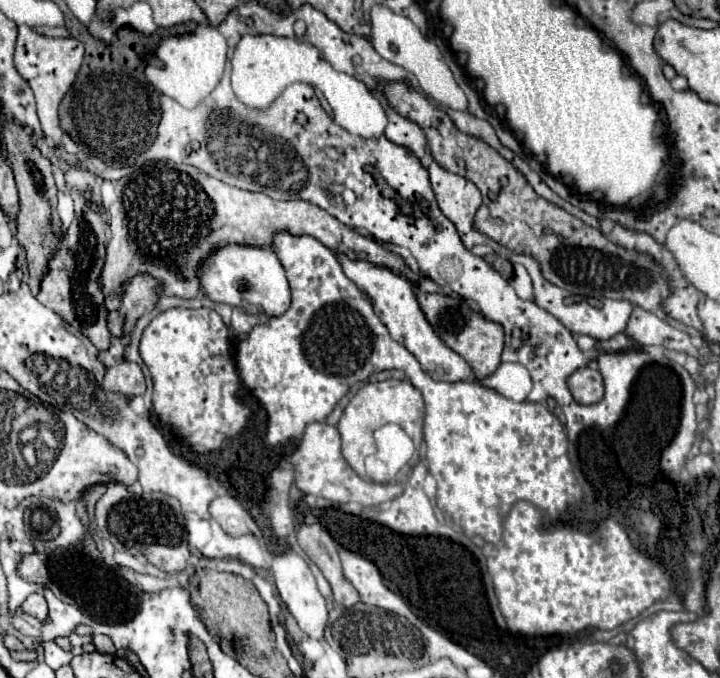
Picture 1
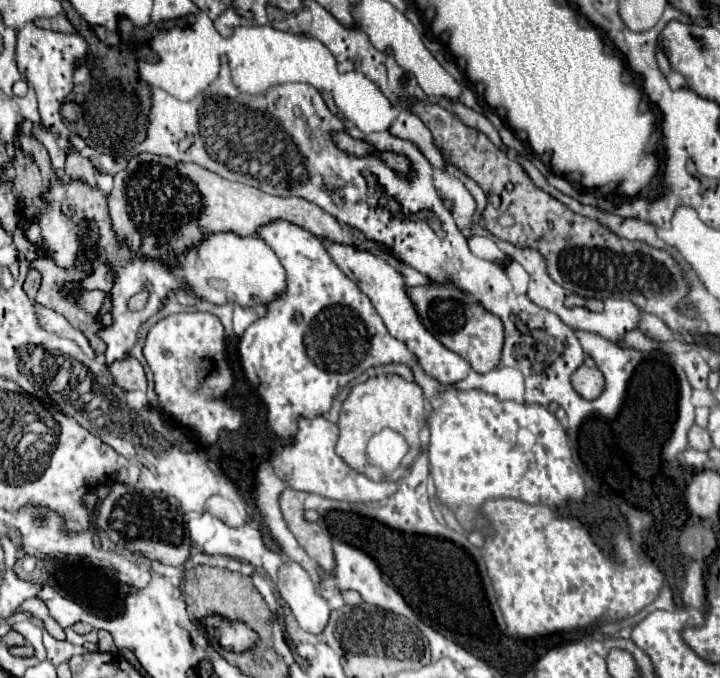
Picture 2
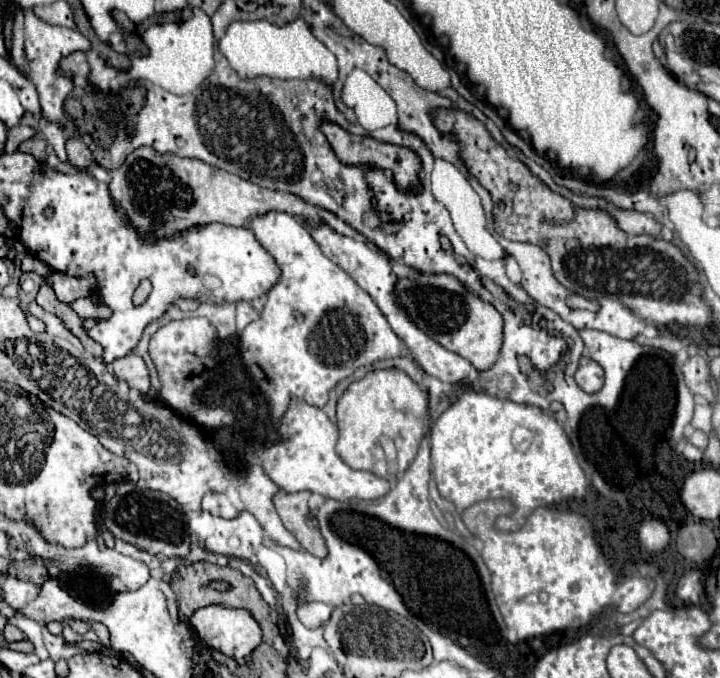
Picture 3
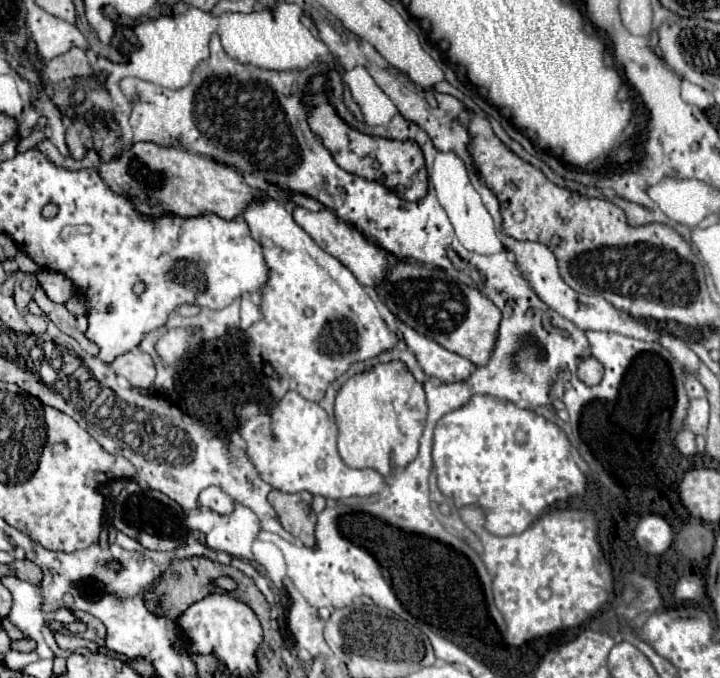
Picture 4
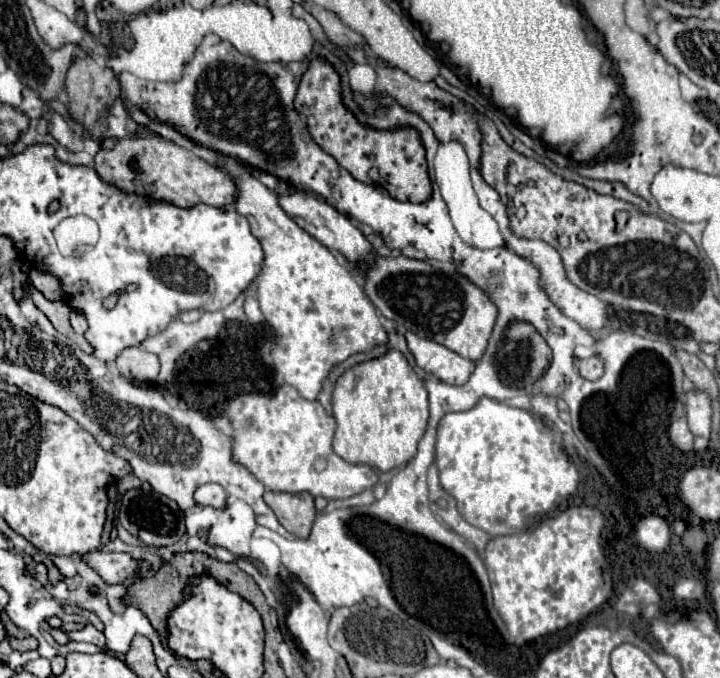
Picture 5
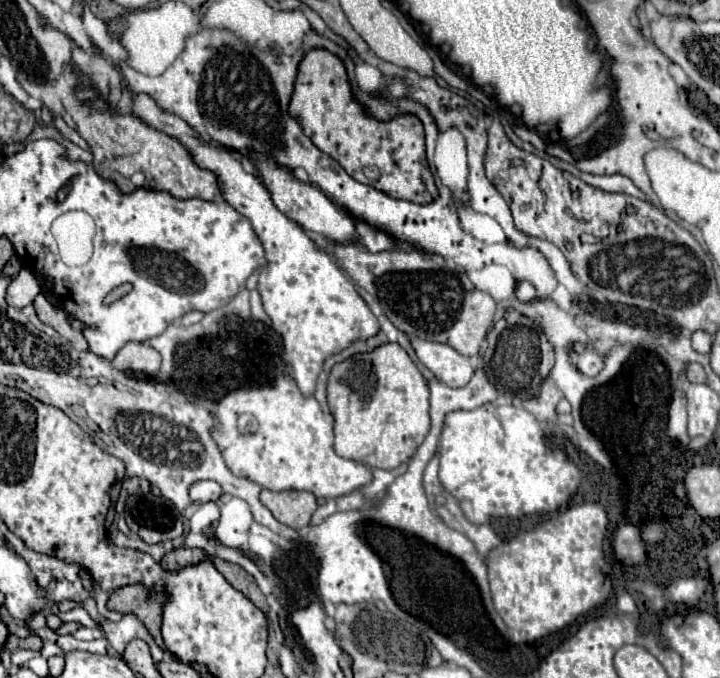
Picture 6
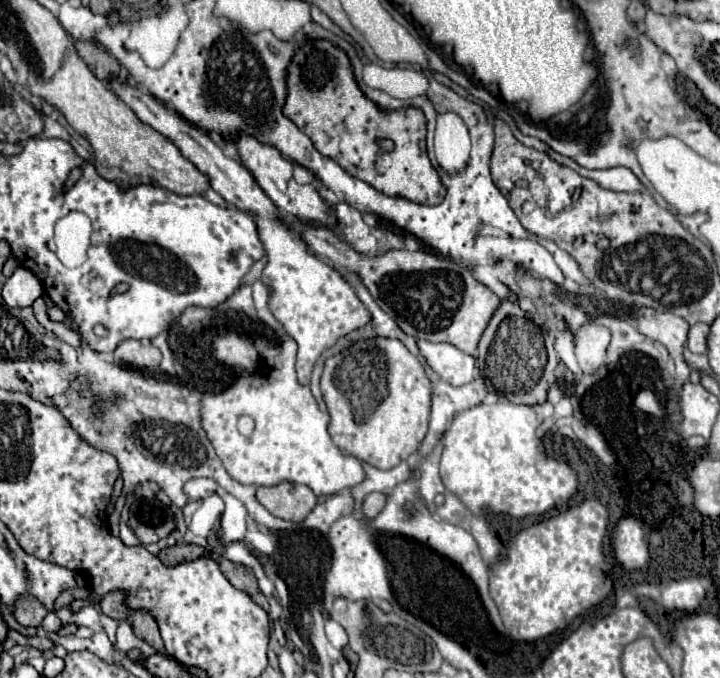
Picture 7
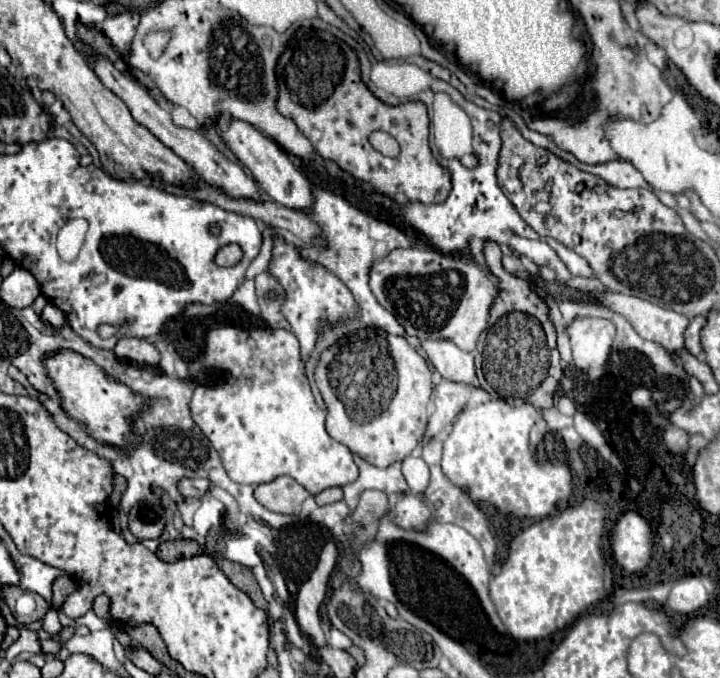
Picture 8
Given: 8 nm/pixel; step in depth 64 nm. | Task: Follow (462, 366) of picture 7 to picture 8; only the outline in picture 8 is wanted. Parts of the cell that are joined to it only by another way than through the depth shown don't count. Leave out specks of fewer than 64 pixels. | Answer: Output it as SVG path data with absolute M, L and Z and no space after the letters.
M426 340L422 346L434 368L442 374L442 378L462 384L476 382L474 356L470 352L460 350L450 340Z

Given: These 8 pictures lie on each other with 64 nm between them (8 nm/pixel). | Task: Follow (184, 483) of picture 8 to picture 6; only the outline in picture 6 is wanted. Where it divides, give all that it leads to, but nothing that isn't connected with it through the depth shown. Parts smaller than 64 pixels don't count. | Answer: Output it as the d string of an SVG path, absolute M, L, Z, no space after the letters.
M200 480L196 484L192 484L190 488L190 498L194 502L208 502L208 500L216 500L222 496L222 488L220 484L212 482L212 480Z

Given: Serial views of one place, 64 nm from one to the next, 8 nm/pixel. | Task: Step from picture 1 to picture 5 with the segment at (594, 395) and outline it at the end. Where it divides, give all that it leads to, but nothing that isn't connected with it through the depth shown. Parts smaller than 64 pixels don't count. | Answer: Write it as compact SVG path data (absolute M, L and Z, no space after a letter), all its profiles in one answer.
M590 356L590 358L584 358L584 360L578 360L578 368L580 368L580 374L586 380L596 380L604 372L604 364L602 364L602 360L598 356Z

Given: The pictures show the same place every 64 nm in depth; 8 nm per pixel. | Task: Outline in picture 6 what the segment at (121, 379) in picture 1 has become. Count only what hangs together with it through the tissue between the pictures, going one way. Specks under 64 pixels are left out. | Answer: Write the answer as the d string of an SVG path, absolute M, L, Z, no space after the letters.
M128 342L118 350L112 366L118 370L154 376L160 368L160 354L144 342Z

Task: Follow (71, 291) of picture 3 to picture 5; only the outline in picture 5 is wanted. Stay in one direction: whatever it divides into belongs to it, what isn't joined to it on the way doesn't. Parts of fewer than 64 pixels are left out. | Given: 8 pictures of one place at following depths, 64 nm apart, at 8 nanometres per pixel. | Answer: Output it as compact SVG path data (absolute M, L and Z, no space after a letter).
M30 270L28 272L32 284L36 290L40 290L48 300L62 300L62 290L60 290L60 282L56 276L40 272L40 270Z

